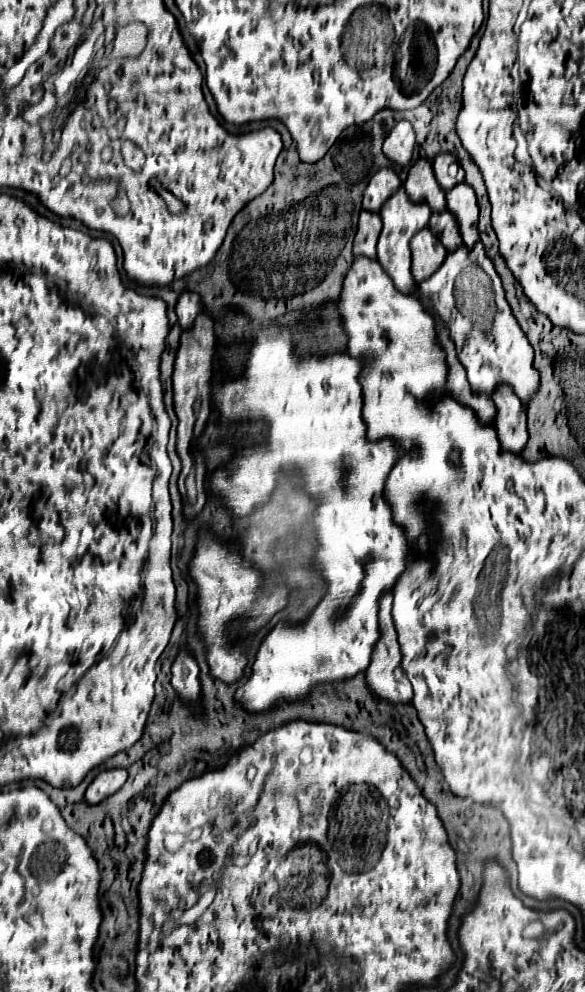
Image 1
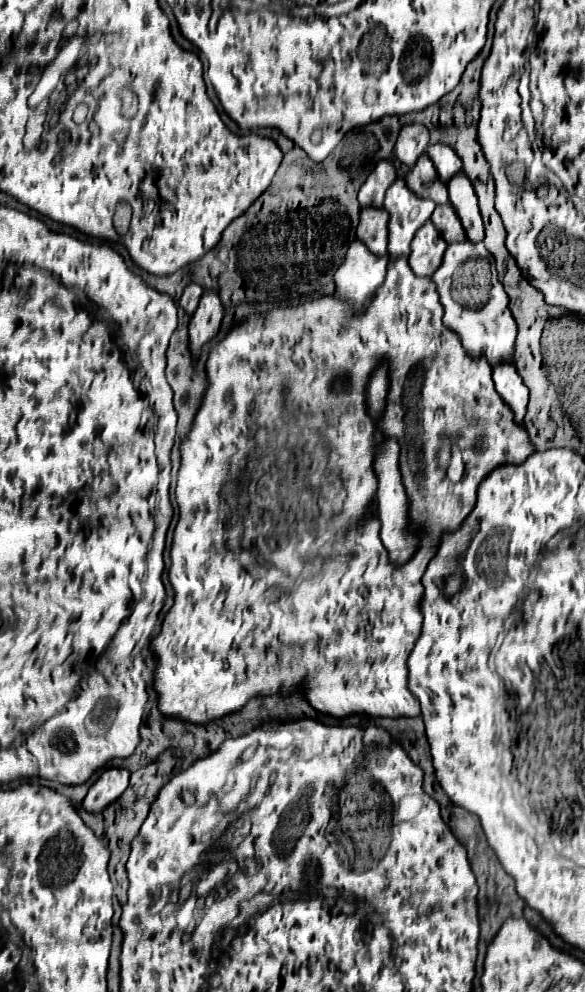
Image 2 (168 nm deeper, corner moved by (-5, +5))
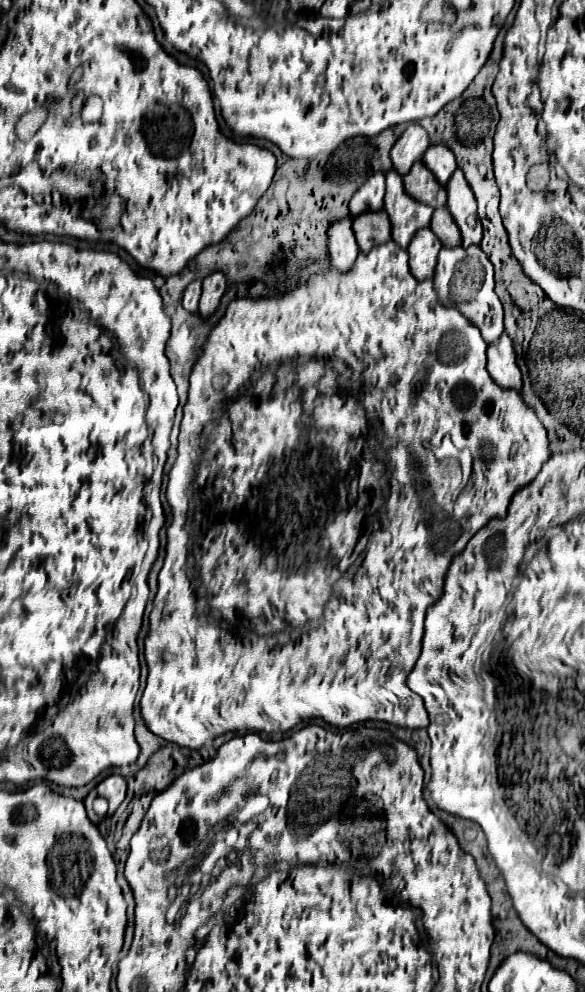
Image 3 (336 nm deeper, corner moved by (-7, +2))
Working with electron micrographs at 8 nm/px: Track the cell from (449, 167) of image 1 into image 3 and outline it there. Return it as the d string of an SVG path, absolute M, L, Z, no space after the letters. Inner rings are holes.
M430 145L428 151L422 157L424 165L434 173L434 177L446 185L448 179L452 177L452 173L456 171L456 161L452 151L446 145Z

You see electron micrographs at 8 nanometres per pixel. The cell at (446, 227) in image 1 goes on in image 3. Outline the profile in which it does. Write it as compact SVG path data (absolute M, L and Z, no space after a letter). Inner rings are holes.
M440 207L434 211L432 215L432 223L430 229L434 231L434 235L442 241L444 247L458 247L460 245L460 229L456 227L450 211L446 207Z

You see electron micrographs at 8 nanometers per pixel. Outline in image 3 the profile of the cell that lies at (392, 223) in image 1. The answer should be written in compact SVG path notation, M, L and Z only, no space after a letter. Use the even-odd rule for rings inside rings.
M394 169L386 171L386 195L384 195L384 209L390 217L392 227L392 241L398 243L402 249L408 247L414 233L422 227L428 227L430 217L434 213L432 207L412 199L404 187L402 177L396 175Z

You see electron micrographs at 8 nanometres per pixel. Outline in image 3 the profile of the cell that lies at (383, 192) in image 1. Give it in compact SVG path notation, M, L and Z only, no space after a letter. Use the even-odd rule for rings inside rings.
M376 171L350 199L350 203L348 203L350 215L356 217L366 211L380 211L382 199L384 199L384 173Z

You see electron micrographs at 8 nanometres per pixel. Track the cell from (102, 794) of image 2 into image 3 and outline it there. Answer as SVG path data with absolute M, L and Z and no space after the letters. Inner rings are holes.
M110 775L108 779L104 779L98 787L94 787L94 789L88 793L88 797L84 799L84 805L86 805L88 817L90 817L92 823L100 823L100 817L92 811L92 801L94 801L96 797L108 799L108 803L110 803L108 815L112 815L112 813L118 809L118 805L124 801L124 797L126 797L126 779L120 777L120 775Z

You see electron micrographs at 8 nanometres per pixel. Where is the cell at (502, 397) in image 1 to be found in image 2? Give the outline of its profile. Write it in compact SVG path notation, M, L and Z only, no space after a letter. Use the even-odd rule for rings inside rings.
M496 364L492 368L492 372L494 372L492 378L494 378L498 394L512 408L514 420L518 424L522 424L524 416L526 416L526 406L528 406L528 388L526 388L526 384L522 382L522 378L518 376L518 372L512 364Z

